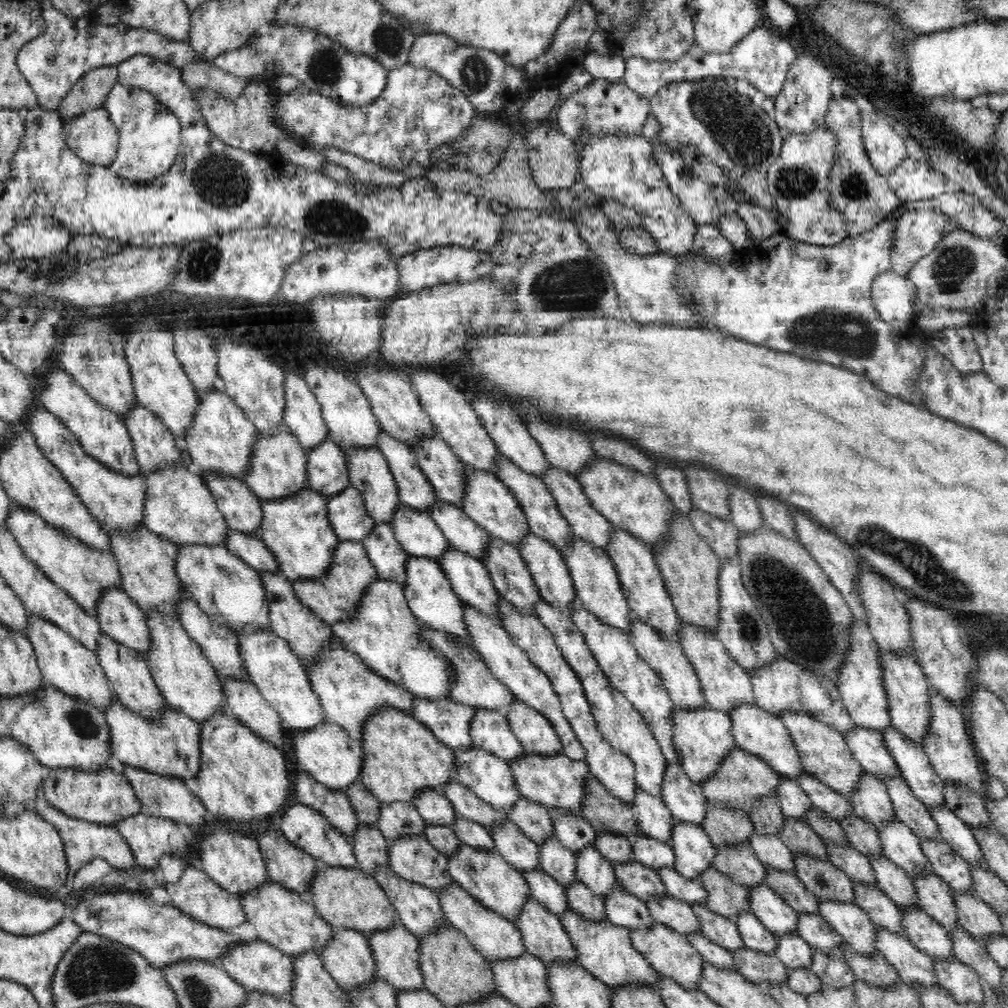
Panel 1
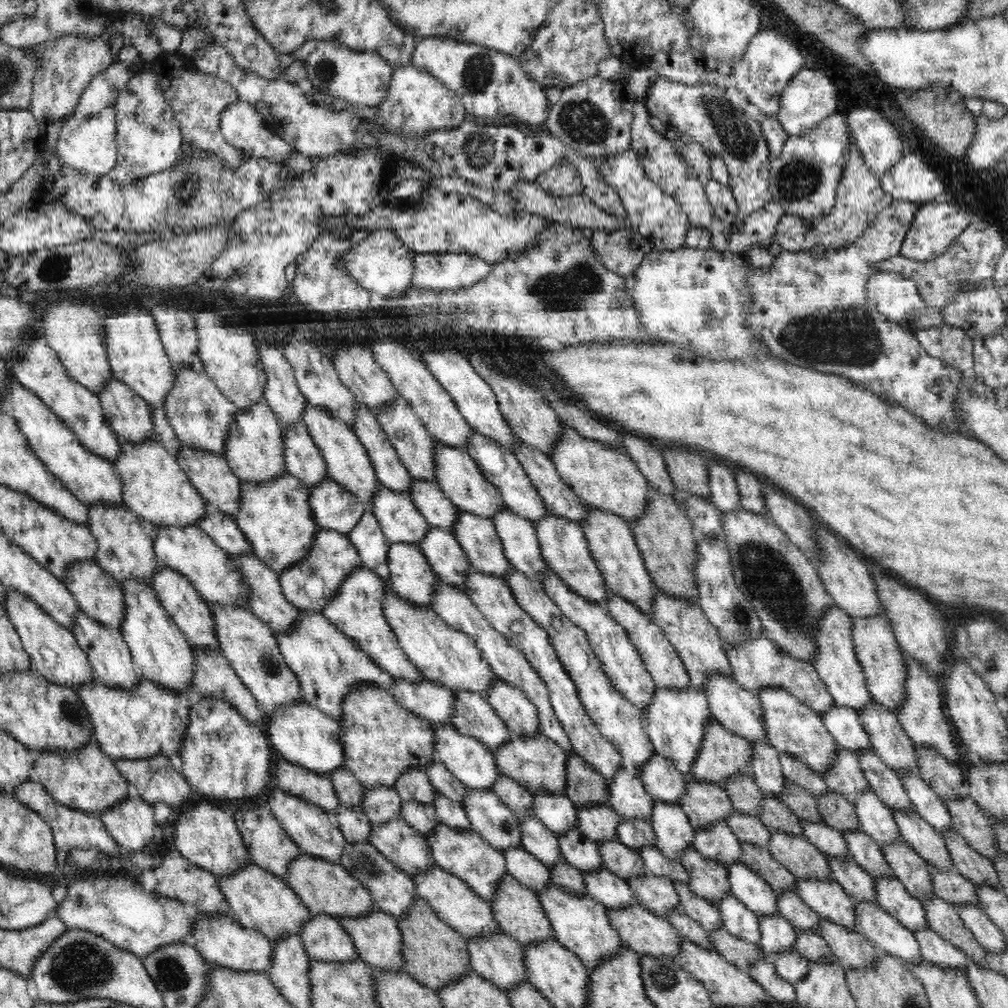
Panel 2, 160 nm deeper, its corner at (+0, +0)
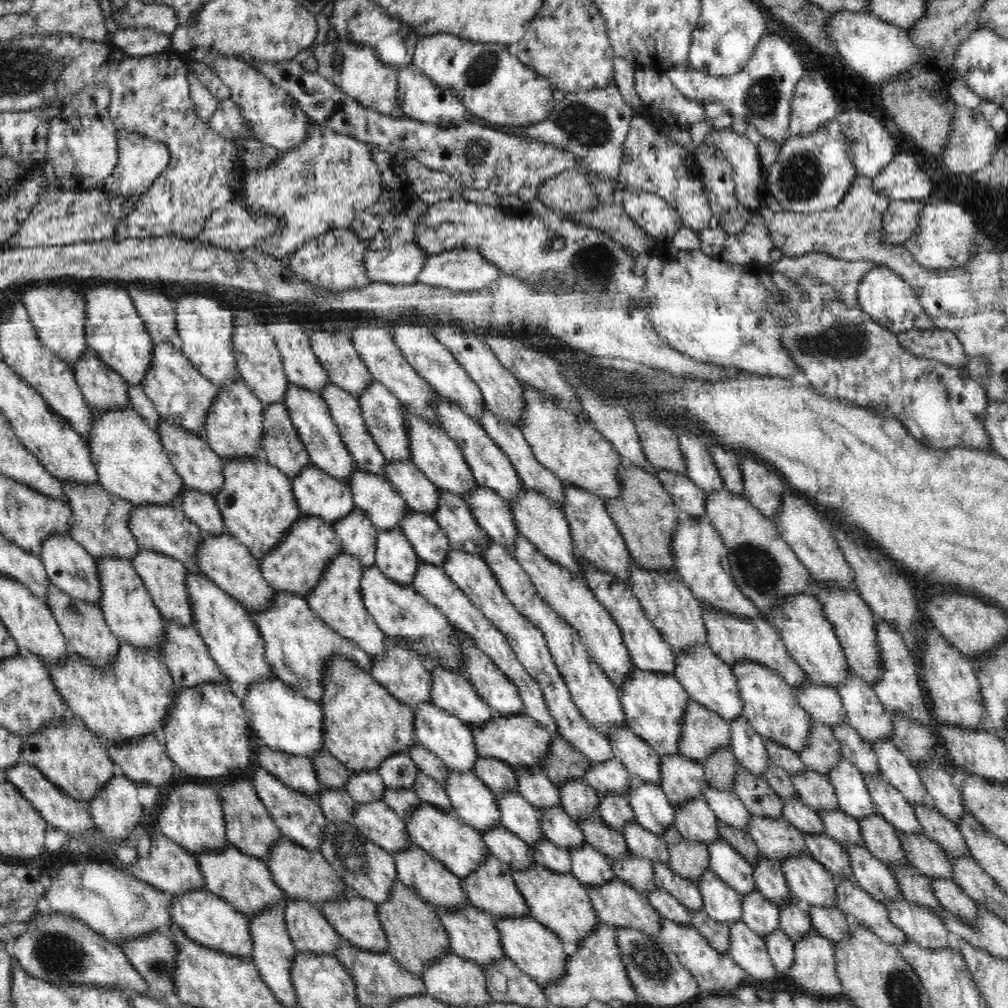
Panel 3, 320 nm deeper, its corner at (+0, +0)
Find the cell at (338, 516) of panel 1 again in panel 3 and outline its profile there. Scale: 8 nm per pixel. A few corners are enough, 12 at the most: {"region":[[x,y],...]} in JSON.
{"region":[[311,462],[291,479],[302,515],[332,524],[356,508],[349,483]]}

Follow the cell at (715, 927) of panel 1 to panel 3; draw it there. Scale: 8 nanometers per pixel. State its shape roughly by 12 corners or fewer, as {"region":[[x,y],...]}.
{"region":[[653,862],[657,886],[688,910],[704,911],[696,882]]}

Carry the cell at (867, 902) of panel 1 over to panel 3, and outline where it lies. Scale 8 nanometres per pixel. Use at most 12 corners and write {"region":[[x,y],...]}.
{"region":[[801,831],[808,852],[834,878],[854,881],[845,848],[826,833]]}

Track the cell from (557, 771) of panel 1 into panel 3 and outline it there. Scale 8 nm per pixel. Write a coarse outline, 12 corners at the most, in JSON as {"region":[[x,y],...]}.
{"region":[[524,714],[471,728],[478,754],[542,772],[552,736]]}

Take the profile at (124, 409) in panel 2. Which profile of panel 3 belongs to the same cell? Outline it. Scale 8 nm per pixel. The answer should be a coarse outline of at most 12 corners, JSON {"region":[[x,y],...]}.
{"region":[[86,349],[72,370],[96,415],[132,408],[128,382]]}

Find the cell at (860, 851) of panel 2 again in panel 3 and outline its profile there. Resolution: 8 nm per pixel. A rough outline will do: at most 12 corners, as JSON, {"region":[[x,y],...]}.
{"region":[[842,809],[817,812],[842,847],[865,846],[860,825]]}

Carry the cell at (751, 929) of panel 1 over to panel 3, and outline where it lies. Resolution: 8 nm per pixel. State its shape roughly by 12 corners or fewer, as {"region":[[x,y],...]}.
{"region":[[706,869],[696,882],[714,920],[742,919],[742,894]]}

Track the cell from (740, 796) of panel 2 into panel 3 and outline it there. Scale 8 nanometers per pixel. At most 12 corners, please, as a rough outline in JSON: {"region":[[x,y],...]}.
{"region":[[718,748],[704,761],[712,788],[734,793],[740,764],[731,749]]}

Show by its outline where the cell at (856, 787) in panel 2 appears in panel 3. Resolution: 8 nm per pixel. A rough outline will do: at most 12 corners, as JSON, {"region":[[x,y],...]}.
{"region":[[813,719],[812,736],[799,756],[828,776],[844,759],[831,728]]}

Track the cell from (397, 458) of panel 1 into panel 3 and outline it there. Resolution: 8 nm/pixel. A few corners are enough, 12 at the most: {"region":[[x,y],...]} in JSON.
{"region":[[334,383],[319,395],[353,462],[383,476],[388,460],[357,397]]}

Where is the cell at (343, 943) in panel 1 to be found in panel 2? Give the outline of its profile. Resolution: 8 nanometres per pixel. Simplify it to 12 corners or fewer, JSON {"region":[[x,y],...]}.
{"region":[[318,913],[297,934],[311,959],[359,958],[338,918]]}

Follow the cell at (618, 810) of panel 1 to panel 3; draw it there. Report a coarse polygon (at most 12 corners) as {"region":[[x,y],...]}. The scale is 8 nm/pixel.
{"region":[[554,734],[543,774],[560,786],[584,780],[591,761]]}

